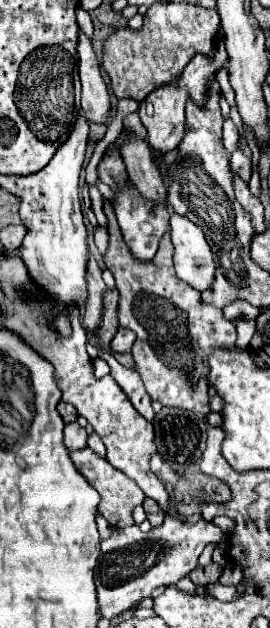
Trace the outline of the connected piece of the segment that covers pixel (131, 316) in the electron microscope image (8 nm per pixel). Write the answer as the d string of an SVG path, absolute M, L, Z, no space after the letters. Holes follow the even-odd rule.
M103 199L103 211L107 217L109 247L103 255L107 269L113 273L119 289L119 325L135 331L137 341L133 345L135 371L141 375L147 393L153 401L159 401L167 407L179 407L187 411L199 411L201 415L209 413L207 397L207 355L217 347L233 347L237 341L233 321L223 317L221 309L205 305L201 293L191 285L183 283L173 269L173 243L169 233L159 241L159 251L151 261L131 259L127 245L121 241L121 229L115 219L115 211L109 199ZM185 339L205 339L199 349L189 347L189 351L179 349Z

